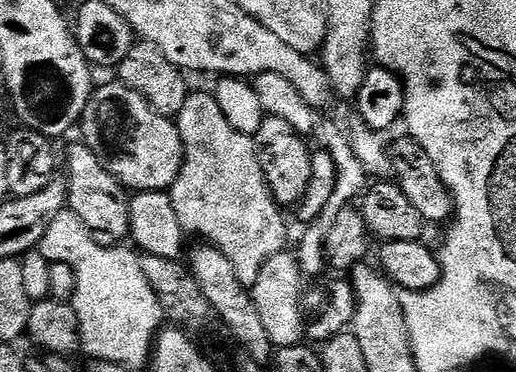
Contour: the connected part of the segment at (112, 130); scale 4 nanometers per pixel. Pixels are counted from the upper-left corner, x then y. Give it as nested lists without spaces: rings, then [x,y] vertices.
[[[99,84],[90,94],[80,122],[85,144],[127,190],[139,193],[169,190],[182,166],[182,140],[177,124],[156,112],[134,89],[113,84]]]

